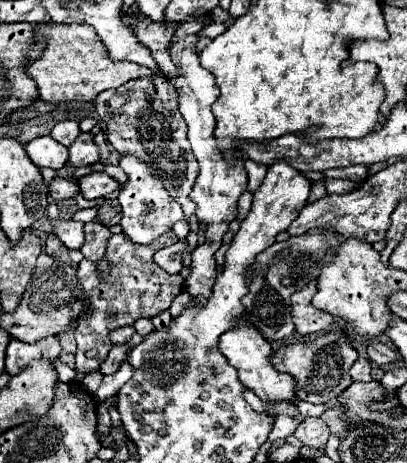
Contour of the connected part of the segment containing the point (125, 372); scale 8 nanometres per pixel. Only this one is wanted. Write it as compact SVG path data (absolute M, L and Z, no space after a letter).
M125 360L123 364L121 364L121 368L119 368L119 372L115 372L115 374L111 374L111 376L105 376L103 378L103 382L101 382L101 386L97 388L97 392L95 392L95 398L99 400L99 402L103 402L103 400L107 400L109 396L113 396L113 394L117 394L119 392L119 388L129 380L133 376L133 368L131 368L131 364Z

